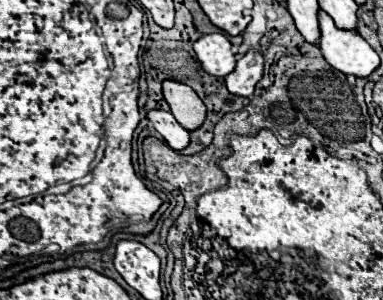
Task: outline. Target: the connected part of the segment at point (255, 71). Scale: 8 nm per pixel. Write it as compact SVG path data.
M248 51L236 61L236 69L226 75L226 87L230 93L240 97L252 97L256 83L262 77L264 59L260 51Z

